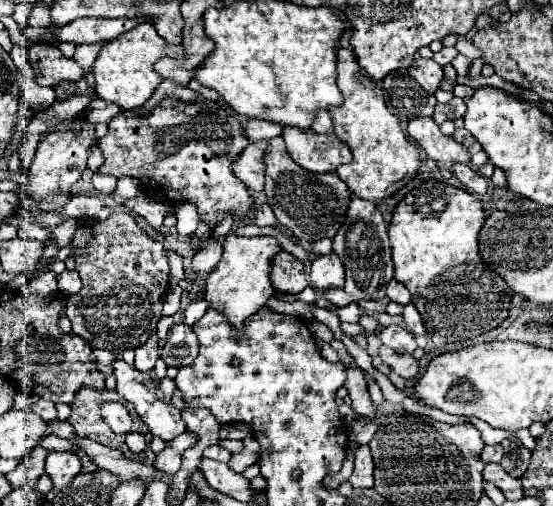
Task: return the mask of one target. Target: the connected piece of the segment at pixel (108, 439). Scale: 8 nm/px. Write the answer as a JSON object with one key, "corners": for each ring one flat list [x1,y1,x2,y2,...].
{"corners":[[80,389,80,393,76,395,76,399,74,399,74,403,72,403,72,415,68,417,68,423,74,427,74,433,76,435,80,435,80,437,90,437,90,439,94,439,96,443,102,443,102,445,108,445,108,447,112,447,112,449,120,449,128,459,136,459,136,461,140,461,140,463,144,463,144,465,154,465,154,453,150,451,150,447,146,447,144,451,140,451,140,453,132,453,128,447,126,447,126,443,124,443,124,435,116,435,116,433,112,433,112,429,108,429,108,425,104,423,104,419,102,419,102,415,100,415,100,411,102,411,102,403,104,401,118,401,122,403,122,405,126,405,128,411,130,411,130,417,132,417,132,425,136,425,136,431,138,433,142,433,144,437,146,437,146,441,150,443,150,429,146,429,146,425,140,421,140,417,138,417,138,413,134,411,134,407,124,401,124,399,120,399,119,395,116,395,116,391,94,391,94,389]]}

